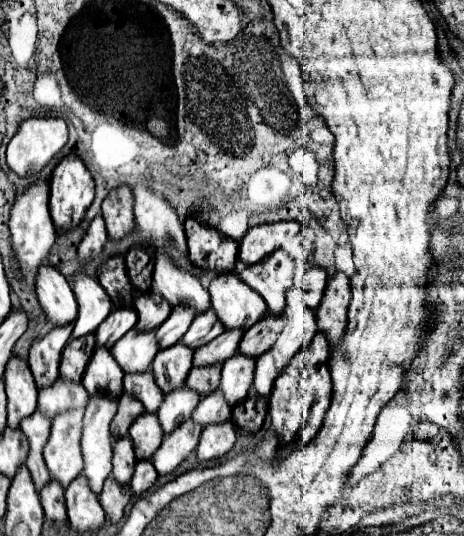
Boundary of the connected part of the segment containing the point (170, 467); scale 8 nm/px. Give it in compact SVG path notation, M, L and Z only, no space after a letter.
M186 420L172 434L164 436L160 448L152 456L152 464L156 472L160 476L172 474L188 458L188 454L198 446L200 432L202 428L196 422Z

